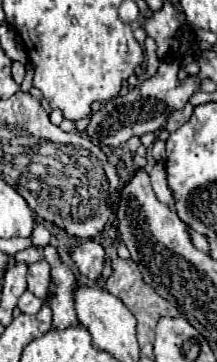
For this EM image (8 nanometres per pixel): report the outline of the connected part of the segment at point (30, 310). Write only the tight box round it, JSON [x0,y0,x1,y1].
[17,290,43,314]

